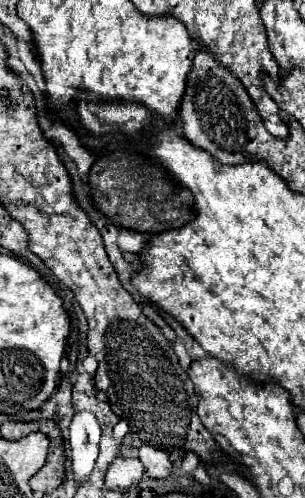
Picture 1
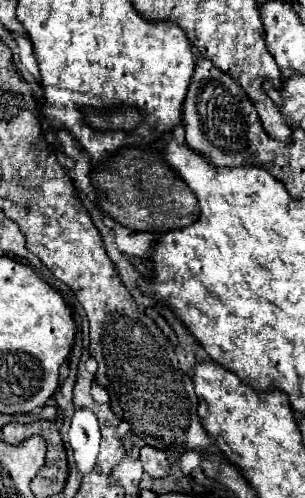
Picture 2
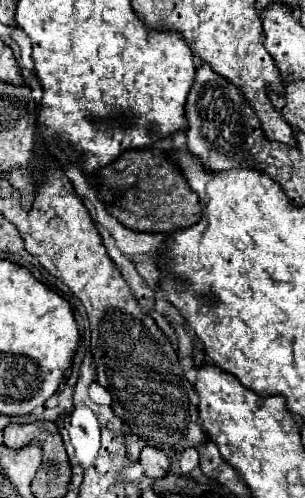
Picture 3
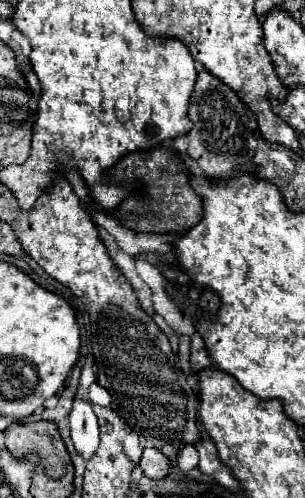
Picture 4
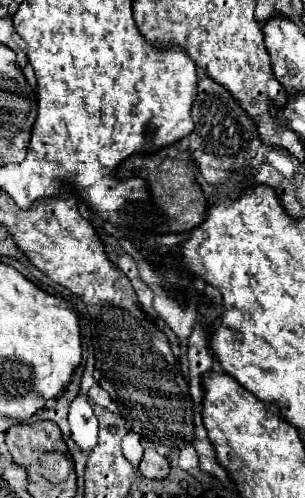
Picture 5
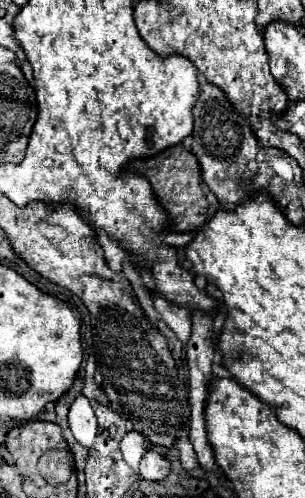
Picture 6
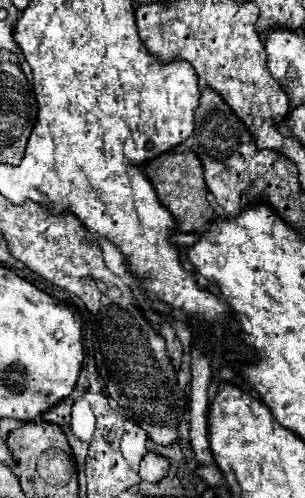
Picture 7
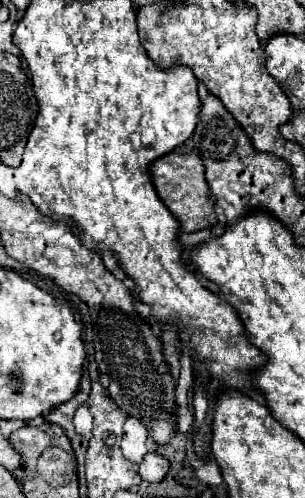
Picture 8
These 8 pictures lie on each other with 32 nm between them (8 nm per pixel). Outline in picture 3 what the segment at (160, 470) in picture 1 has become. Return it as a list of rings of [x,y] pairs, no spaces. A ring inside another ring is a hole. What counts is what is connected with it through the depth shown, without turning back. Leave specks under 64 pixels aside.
[[[152,446],[142,448],[140,464],[144,468],[144,474],[150,476],[150,478],[164,478],[168,474],[168,470],[170,470],[168,456],[162,450],[152,448]]]

